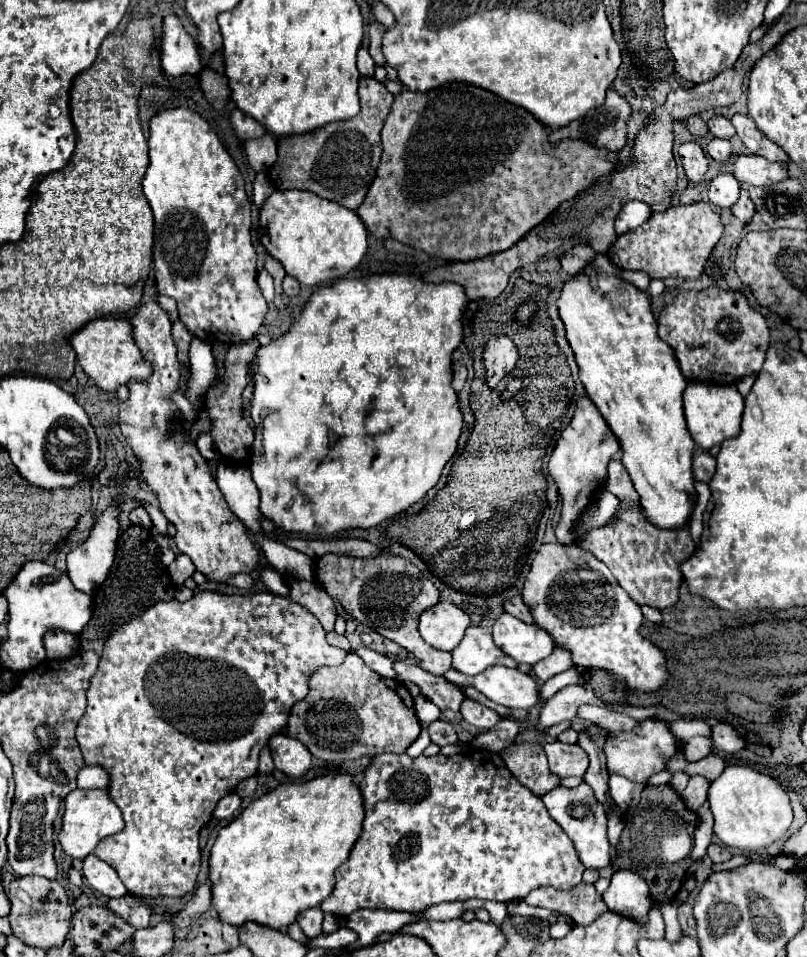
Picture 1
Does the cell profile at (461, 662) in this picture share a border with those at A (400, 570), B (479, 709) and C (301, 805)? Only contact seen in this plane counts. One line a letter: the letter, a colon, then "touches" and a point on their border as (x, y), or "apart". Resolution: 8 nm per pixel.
A: touches (452, 659)
B: apart
C: apart

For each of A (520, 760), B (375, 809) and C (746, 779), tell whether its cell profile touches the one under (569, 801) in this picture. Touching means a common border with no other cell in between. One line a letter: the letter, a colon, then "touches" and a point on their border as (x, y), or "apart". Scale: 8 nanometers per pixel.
A: touches (548, 791)
B: touches (564, 832)
C: apart

